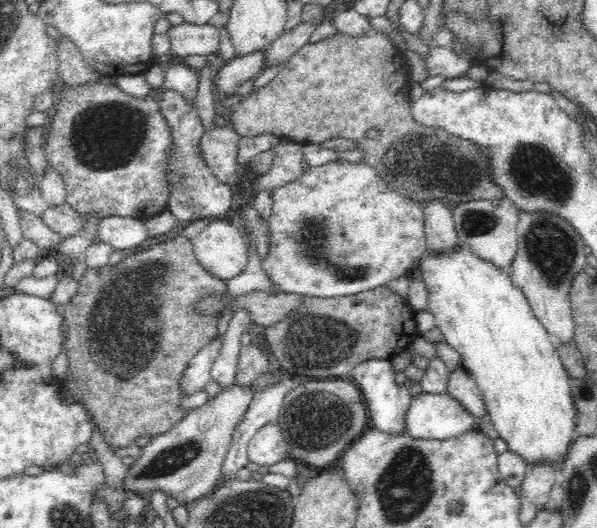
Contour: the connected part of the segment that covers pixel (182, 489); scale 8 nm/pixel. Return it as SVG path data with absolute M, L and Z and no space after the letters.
M229 385L220 389L202 407L196 407L196 411L188 411L188 415L171 431L147 440L142 455L129 466L122 490L127 495L141 497L160 491L182 505L212 494L219 485L235 426L245 417L254 395L256 390L252 386Z

